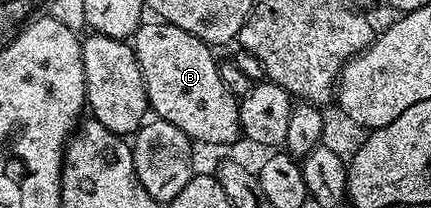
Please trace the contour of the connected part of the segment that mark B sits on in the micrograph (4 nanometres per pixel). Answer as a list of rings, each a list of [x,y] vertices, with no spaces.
[[[163,21],[152,22],[156,23],[141,22],[136,28],[136,34],[130,39],[138,61],[138,69],[142,69],[142,81],[146,85],[151,114],[162,121],[170,121],[170,125],[178,125],[178,129],[182,129],[182,133],[186,133],[189,139],[197,144],[217,143],[218,146],[224,147],[236,138],[239,140],[242,132],[238,96],[226,89],[220,76],[220,63],[212,56],[213,48],[194,37],[194,33],[178,29],[178,25]]]

